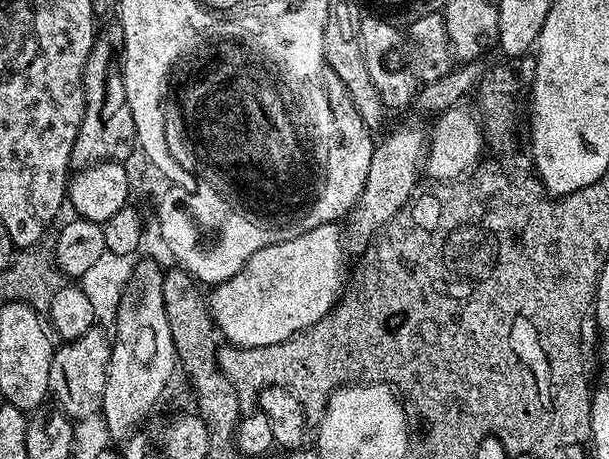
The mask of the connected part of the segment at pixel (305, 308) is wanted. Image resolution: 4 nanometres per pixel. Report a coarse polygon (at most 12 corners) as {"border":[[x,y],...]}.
{"border":[[326,222],[253,252],[209,294],[216,331],[257,348],[317,324],[349,278]]}

